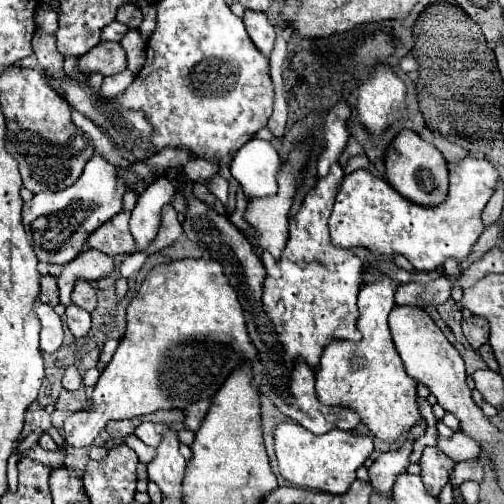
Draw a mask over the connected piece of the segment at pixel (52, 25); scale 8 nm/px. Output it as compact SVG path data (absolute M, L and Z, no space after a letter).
M40 4L36 8L34 20L40 26L40 30L46 34L54 34L58 30L58 12L50 4Z

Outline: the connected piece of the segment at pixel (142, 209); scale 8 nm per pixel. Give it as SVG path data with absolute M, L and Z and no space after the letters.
M168 178L154 180L140 196L132 210L130 232L136 238L136 250L144 250L154 240L160 226L160 210L176 194L174 184Z

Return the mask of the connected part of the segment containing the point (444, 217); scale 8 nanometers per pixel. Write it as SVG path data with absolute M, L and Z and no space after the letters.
M466 156L460 164L448 164L450 170L450 192L448 198L442 206L436 208L422 208L406 198L402 198L386 180L380 180L372 176L368 170L356 170L348 176L344 176L338 194L336 194L336 204L332 210L332 228L330 228L330 238L336 246L340 248L354 248L354 246L364 246L372 252L378 254L402 254L408 258L408 262L416 270L442 270L444 262L448 258L454 258L458 264L468 258L472 246L478 242L484 222L482 222L482 210L488 204L496 182L498 182L498 170L488 162L488 160L476 160L472 156Z

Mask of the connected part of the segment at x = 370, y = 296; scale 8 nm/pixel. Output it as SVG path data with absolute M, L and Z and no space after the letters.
M380 274L378 280L360 288L358 330L362 332L362 340L330 342L324 348L320 368L316 372L316 394L320 402L328 406L340 404L354 408L370 432L386 442L394 442L402 432L422 420L416 406L418 382L406 374L388 328L388 316L394 308L396 288L398 282L386 274Z

